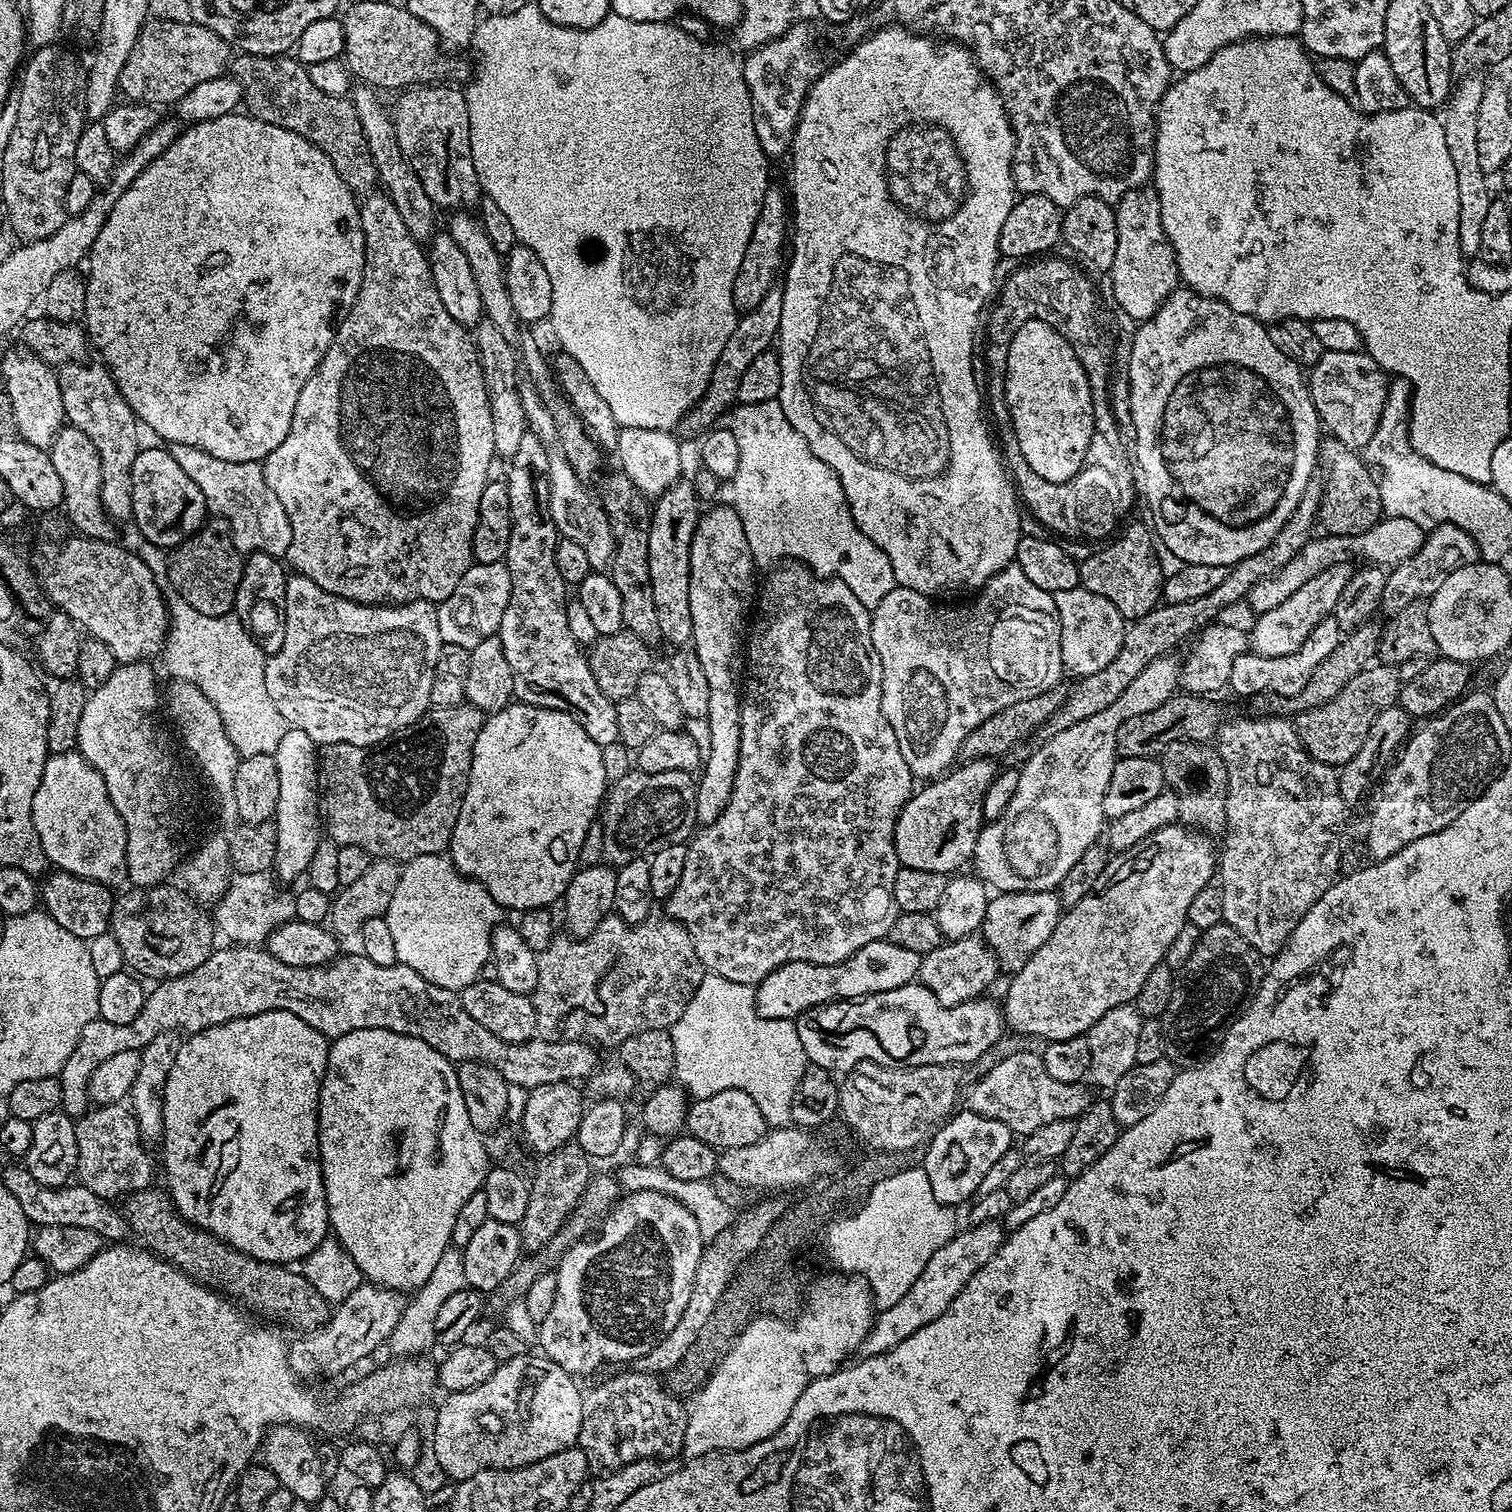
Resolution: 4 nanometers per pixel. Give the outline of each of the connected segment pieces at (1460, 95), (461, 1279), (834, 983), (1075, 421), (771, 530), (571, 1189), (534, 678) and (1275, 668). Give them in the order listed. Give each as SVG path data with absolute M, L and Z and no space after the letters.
M1480 74L1459 77L1451 96L1448 97L1443 113L1446 130L1446 146L1450 149L1450 159L1454 161L1454 171L1458 174L1458 238L1465 258L1476 258L1481 245L1482 225L1489 213L1494 193L1488 189L1489 177L1478 162L1478 110L1482 110L1482 94L1486 80Z
M449 1246L443 1252L442 1257L438 1258L438 1263L434 1266L430 1277L423 1283L423 1286L416 1289L413 1296L405 1303L403 1314L388 1343L389 1350L392 1350L391 1355L395 1359L416 1359L427 1355L427 1352L430 1351L428 1349L435 1347L436 1331L434 1327L440 1307L451 1295L467 1287L466 1272L462 1263L463 1256L461 1249Z
M885 938L870 942L870 946L862 946L862 950L837 964L783 964L755 985L756 1014L767 1020L795 1021L797 1016L819 1004L830 1004L833 1000L858 1000L862 996L873 996L875 992L898 990L898 986L911 984L919 977L920 957L914 954L914 950L894 946L894 942Z
M1031 320L1016 331L1010 342L1010 354L1006 358L1003 402L1007 419L1014 426L1022 458L1026 458L1030 470L1034 470L1034 474L1041 478L1046 478L1046 482L1066 482L1074 478L1089 459L1088 447L1094 441L1096 431L1096 423L1092 417L1091 385L1072 343L1056 328L1051 328L1041 320Z
M779 399L758 402L757 405L737 403L731 409L730 429L738 442L738 470L730 481L732 487L731 507L735 508L738 518L742 518L742 526L746 530L746 542L750 542L752 559L764 570L779 565L785 558L791 558L812 569L817 576L835 578L846 586L850 586L850 594L862 602L862 606L874 609L890 590L898 585L894 578L894 570L890 566L890 558L854 522L848 509L846 494L842 490L842 482L838 482L838 474L806 446L806 438L790 426L786 414L782 410Z
M569 1142L541 1164L544 1165L537 1170L536 1177L533 1175L530 1180L530 1202L526 1206L526 1218L522 1218L518 1225L520 1243L525 1253L536 1252L542 1246L552 1244L561 1235L560 1227L569 1223L572 1213L581 1207L585 1199L584 1191L592 1180L594 1160L578 1143Z
M529 430L518 445L518 454L510 457L509 464L512 465L508 468L508 476L506 475L512 515L510 546L506 557L510 574L510 594L498 635L502 642L502 651L506 654L506 662L510 662L515 699L521 704L533 704L539 708L562 710L570 714L570 718L574 718L574 722L578 722L578 726L582 726L582 730L586 730L586 734L590 734L594 742L603 746L618 741L618 714L614 701L606 698L602 690L598 690L598 682L594 682L585 649L574 638L574 634L570 634L570 626L566 623L566 585L562 574L558 574L558 562L554 562L558 533L548 514L550 452L544 448L547 448L545 441Z
M1335 615L1327 616L1322 622L1318 622L1318 626L1314 626L1314 630L1310 630L1310 638L1306 638L1306 642L1302 642L1302 646L1298 646L1298 650L1294 650L1294 654L1239 656L1230 670L1228 688L1232 690L1237 688L1238 691L1244 692L1249 684L1256 692L1272 692L1273 697L1294 698L1299 692L1306 690L1310 678L1314 675L1314 670L1318 670L1318 666L1322 666L1322 662L1326 662L1326 658L1330 658L1333 650L1338 650L1341 639L1342 633Z

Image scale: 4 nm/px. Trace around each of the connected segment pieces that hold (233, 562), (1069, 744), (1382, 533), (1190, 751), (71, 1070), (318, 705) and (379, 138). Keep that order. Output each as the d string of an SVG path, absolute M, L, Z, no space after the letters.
M205 519L204 525L189 540L183 540L171 549L167 557L167 583L172 583L171 591L180 596L194 610L211 616L226 616L235 609L238 582L242 582L245 557L234 546L230 526L222 519Z
M1175 655L1160 656L1126 690L1122 690L1122 698L1102 714L1094 714L1086 718L1086 722L1078 722L1039 745L1040 749L1028 760L1028 773L1025 771L1018 778L1018 786L1014 790L1014 798L1010 798L1010 806L996 820L985 823L978 834L978 842L974 846L974 854L970 861L975 875L979 876L989 889L1001 892L1051 892L1059 889L1060 883L1074 870L1074 862L1090 850L1092 844L1101 839L1106 828L1104 815L1104 795L1110 786L1110 774L1116 761L1116 735L1118 726L1126 722L1126 718L1134 718L1134 714L1142 714L1146 710L1155 710L1172 696L1177 695L1181 687L1179 659Z
M1397 516L1382 518L1374 526L1370 526L1370 530L1357 536L1317 535L1306 542L1306 546L1302 546L1302 550L1298 550L1298 554L1294 554L1294 558L1290 558L1290 562L1282 570L1278 570L1273 576L1267 576L1252 587L1250 601L1252 600L1253 613L1259 614L1274 610L1274 606L1282 606L1282 602L1286 602L1286 598L1290 598L1294 590L1306 586L1310 578L1322 574L1335 564L1349 563L1352 557L1348 556L1365 556L1368 559L1365 561L1372 566L1395 566L1406 562L1411 556L1418 554L1424 544L1425 535L1425 529L1420 528L1418 522L1410 522L1410 518Z
M1170 742L1166 750L1158 757L1164 771L1164 783L1169 789L1178 794L1178 810L1180 811L1179 823L1205 834L1217 834L1225 831L1228 823L1228 771L1226 762L1222 762L1219 747L1208 742Z
M224 946L228 948L217 947L206 958L206 962L202 962L202 966L198 966L194 970L190 970L185 976L177 976L175 980L165 980L157 983L156 988L147 993L144 997L144 1005L142 1010L138 1010L138 1018L134 1018L134 1022L126 1022L126 1026L117 1026L114 1022L106 1022L102 1019L94 1019L90 1022L86 1022L86 1026L82 1026L82 1034L78 1034L78 1042L74 1046L74 1050L70 1050L70 1058L66 1058L66 1062L62 1066L60 1075L58 1077L61 1086L61 1098L59 1107L64 1113L73 1118L79 1118L89 1111L90 1101L88 1099L88 1083L90 1078L94 1074L94 1070L98 1070L98 1066L102 1066L102 1062L106 1062L106 1058L110 1058L110 1054L115 1052L121 1052L122 1050L136 1050L145 1048L157 1034L168 1032L171 1030L179 1030L184 1034L191 1034L193 1032L201 1032L207 1028L213 1028L219 1024L225 1024L231 1020L237 1020L238 1018L246 1018L247 1016L253 1016L254 1014L262 1014L263 1012L269 1012L270 1010L286 1010L290 1014L298 1014L298 1018L302 1018L302 1022L306 1022L314 1030L318 1030L322 1035L335 1038L338 1036L345 1036L350 1034L354 1030L390 1030L394 1034L406 1034L407 1036L413 1036L418 1038L422 1042L426 1042L430 1046L434 1046L434 1050L438 1050L438 1054L442 1054L447 1060L452 1061L453 1065L458 1065L464 1060L466 1062L482 1062L486 1066L494 1066L494 1070L498 1070L498 1074L502 1074L502 1078L506 1078L508 1085L522 1086L529 1090L537 1088L538 1086L550 1086L550 1082L562 1082L567 1080L569 1082L581 1082L580 1080L587 1081L591 1077L592 1073L597 1071L601 1067L602 1061L595 1047L591 1043L579 1040L578 1042L550 1042L549 1040L542 1040L539 1038L533 1038L526 1042L502 1042L502 1038L497 1038L495 1034L490 1034L490 1030L486 1030L486 1026L481 1026L479 1022L474 1022L474 1018L470 1018L470 1014L466 1014L466 1010L462 1006L459 995L455 992L451 992L449 988L443 988L442 986L434 986L430 982L426 982L426 978L422 978L422 974L418 974L414 970L410 970L410 966L397 963L394 966L378 966L375 962L370 962L370 958L361 956L359 954L353 954L353 956L347 956L347 954L341 954L332 961L331 964L323 964L322 966L314 966L313 968L303 968L302 966L286 966L286 962L278 962L278 958L274 958L263 947L260 946Z
M299 574L288 577L286 586L286 638L282 642L282 650L271 653L266 660L266 690L270 690L270 698L274 698L274 706L286 718L289 726L298 730L306 730L310 738L317 744L383 744L385 740L396 735L398 730L410 726L423 716L430 707L430 682L434 682L434 665L438 662L441 640L436 617L437 605L426 600L409 600L407 604L359 604L341 596L330 594L318 586L318 582L310 582L310 578Z
M357 83L350 92L352 105L354 110L358 110L358 120L362 122L362 128L366 134L366 146L370 146L370 154L374 158L379 183L394 202L394 206L398 206L398 214L402 217L406 230L410 230L413 238L424 246L438 231L438 225L436 225L438 209L433 204L430 194L426 194L418 174L414 174L410 162L402 154L402 146L398 146L396 137L395 119L389 109L388 112L384 109L380 96L381 93L377 89L361 83Z

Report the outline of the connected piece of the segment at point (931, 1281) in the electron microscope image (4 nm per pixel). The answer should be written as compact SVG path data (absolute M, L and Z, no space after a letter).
M999 1220L982 1222L982 1226L968 1226L965 1229L965 1232L964 1229L957 1231L952 1240L946 1242L946 1246L941 1246L939 1250L934 1250L934 1254L930 1254L926 1270L918 1274L914 1286L910 1286L910 1290L902 1294L902 1298L898 1298L894 1306L879 1309L875 1313L872 1329L866 1334L859 1350L861 1357L884 1356L894 1350L898 1342L906 1342L910 1334L918 1334L922 1326L930 1326L930 1322L934 1322L934 1318L941 1316L950 1306L950 1302L958 1298L966 1282L970 1282L970 1278L974 1278L974 1274L982 1270L982 1266L986 1266L990 1258L994 1258L1006 1239L1005 1225Z

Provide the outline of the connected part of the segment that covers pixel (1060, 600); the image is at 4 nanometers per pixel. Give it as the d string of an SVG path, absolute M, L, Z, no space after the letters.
M1083 586L1074 590L1062 590L1055 593L1055 597L1056 619L1060 622L1060 645L1062 646L1062 662L1065 669L1069 673L1072 671L1073 677L1079 678L1098 674L1098 670L1102 670L1102 666L1110 666L1110 662L1114 662L1114 658L1124 641L1126 621L1120 615L1120 611L1110 602L1106 602L1106 598L1086 590Z

